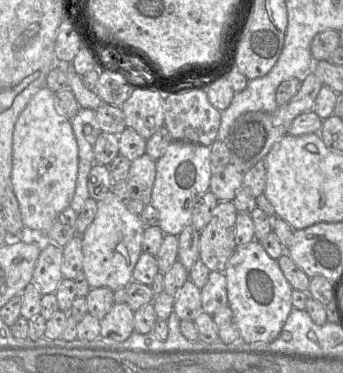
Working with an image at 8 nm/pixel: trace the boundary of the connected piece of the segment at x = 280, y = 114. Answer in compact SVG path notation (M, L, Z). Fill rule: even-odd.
M309 72L303 79L298 92L284 105L278 106L274 112L247 112L239 116L233 123L225 140L230 151L230 164L240 172L246 172L256 163L263 160L272 146L284 135L298 115L312 110L319 90L323 86L319 78Z

